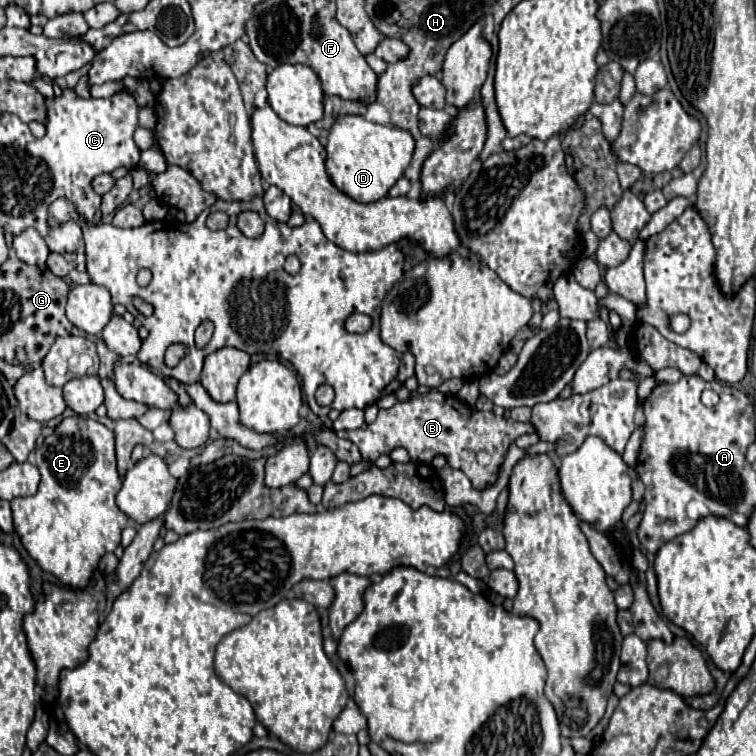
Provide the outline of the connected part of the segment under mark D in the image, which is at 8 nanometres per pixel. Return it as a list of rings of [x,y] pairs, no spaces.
[[[339,116],[329,130],[325,170],[331,182],[357,202],[375,202],[385,198],[389,188],[403,176],[413,156],[413,138],[407,130],[381,126],[361,116]]]

